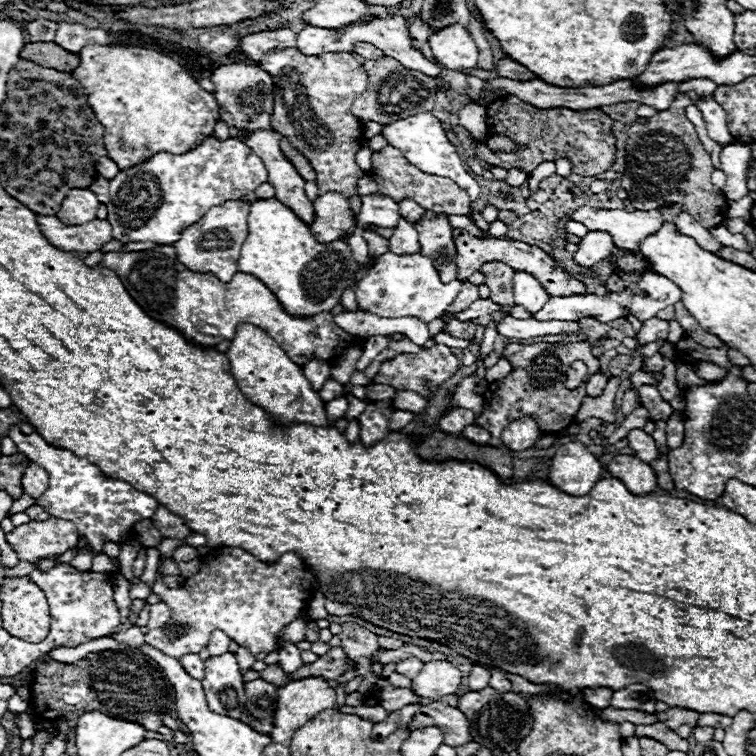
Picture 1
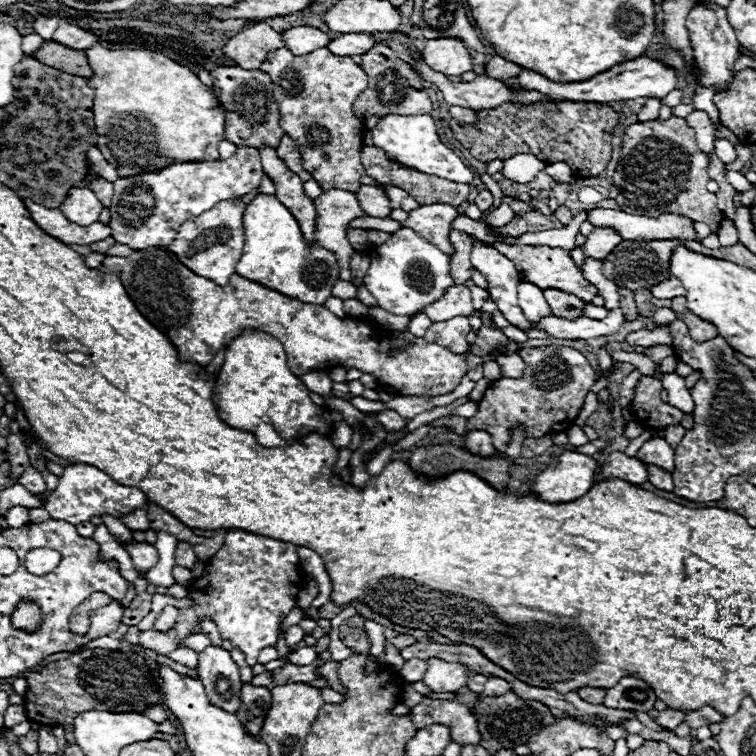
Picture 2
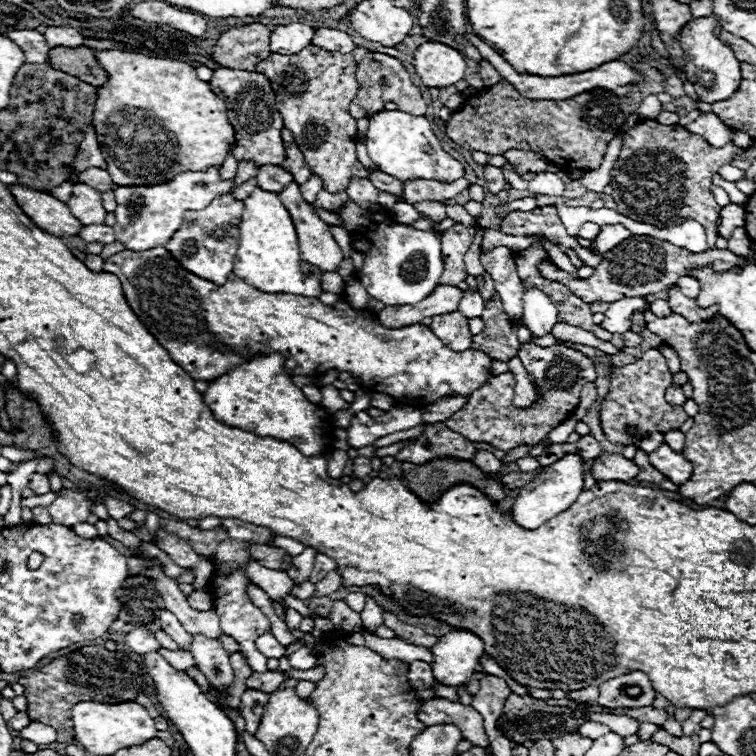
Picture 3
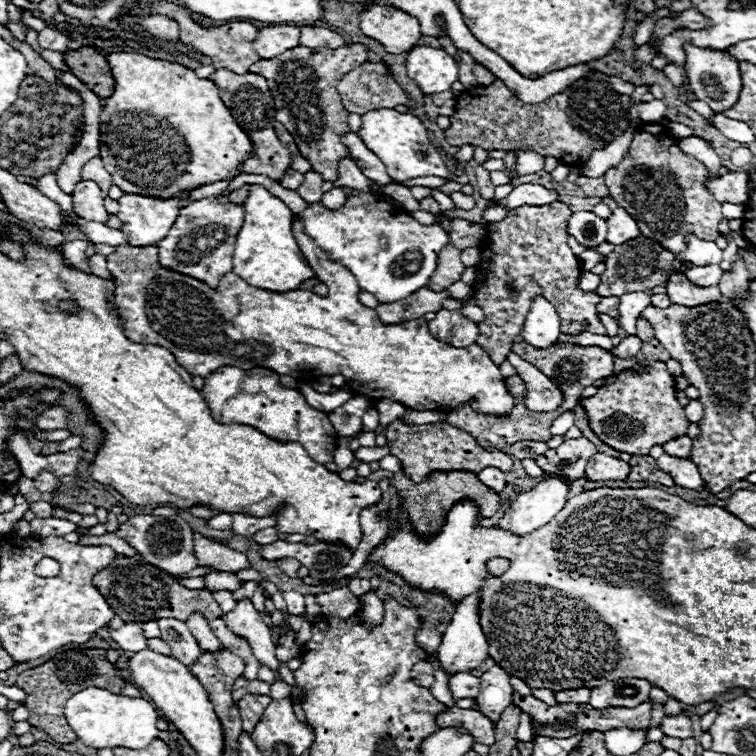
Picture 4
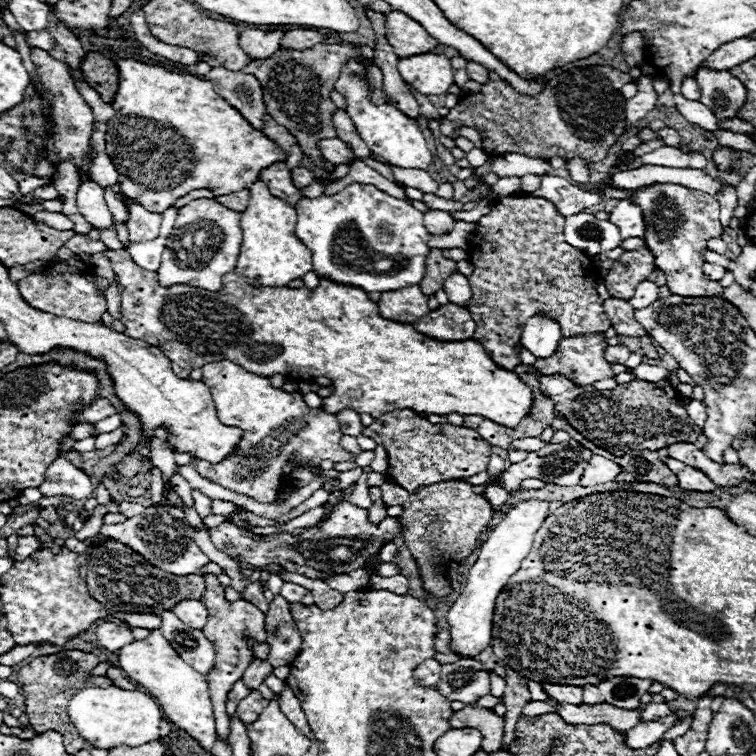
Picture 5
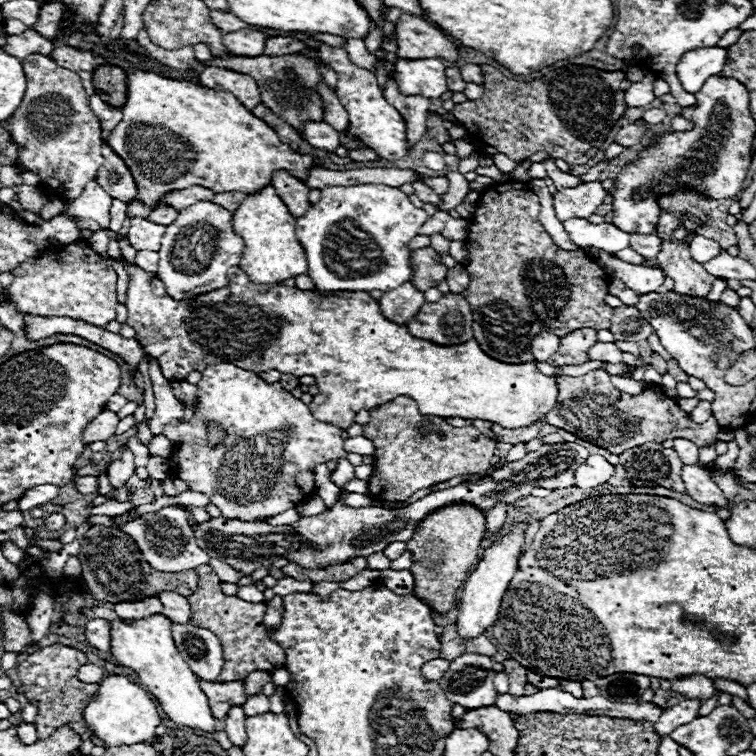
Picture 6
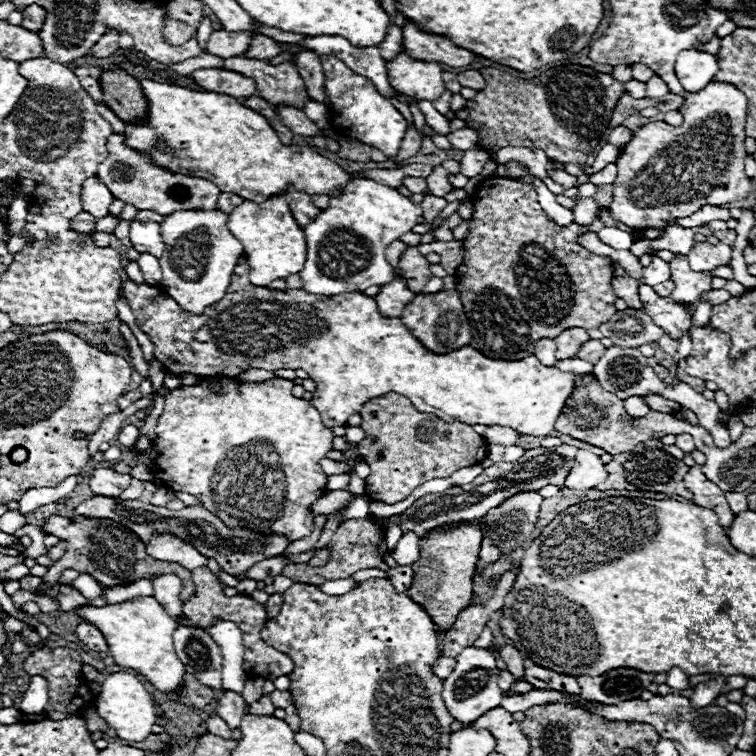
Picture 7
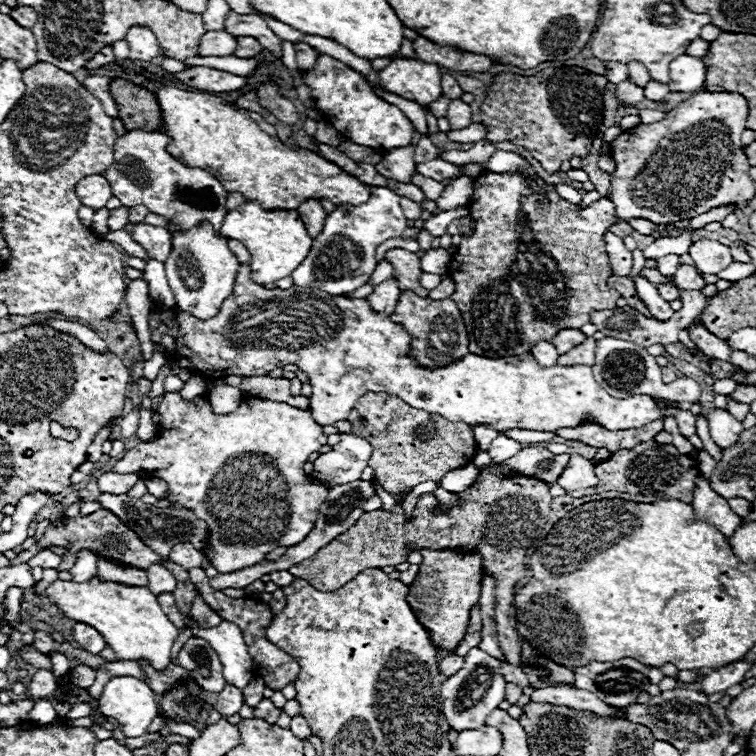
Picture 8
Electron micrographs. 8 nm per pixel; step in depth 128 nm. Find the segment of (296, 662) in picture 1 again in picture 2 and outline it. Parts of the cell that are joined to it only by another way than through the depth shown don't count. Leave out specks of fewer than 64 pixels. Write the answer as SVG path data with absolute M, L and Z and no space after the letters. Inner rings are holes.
M292 626L286 634L284 634L284 638L286 638L286 644L288 644L288 650L292 652L294 650L294 646L304 638L304 634L302 634L302 628L300 626Z

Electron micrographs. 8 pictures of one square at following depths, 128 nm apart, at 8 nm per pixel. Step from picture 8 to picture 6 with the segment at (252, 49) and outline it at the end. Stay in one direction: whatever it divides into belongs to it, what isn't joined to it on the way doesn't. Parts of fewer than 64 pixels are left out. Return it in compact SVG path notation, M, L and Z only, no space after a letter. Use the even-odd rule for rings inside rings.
M276 36L276 38L270 38L266 42L266 48L264 48L264 54L268 56L282 56L282 54L298 54L302 52L306 46L306 42L300 42L296 38L290 38L290 36Z

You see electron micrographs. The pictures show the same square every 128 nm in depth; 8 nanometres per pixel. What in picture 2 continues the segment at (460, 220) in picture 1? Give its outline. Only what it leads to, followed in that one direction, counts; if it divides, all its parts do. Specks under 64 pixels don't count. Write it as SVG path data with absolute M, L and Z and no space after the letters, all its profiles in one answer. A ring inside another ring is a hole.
M582 210L572 218L572 222L560 230L546 230L546 232L526 232L516 236L516 244L544 244L544 246L558 246L562 250L576 248L574 238L578 234L578 226L586 220L586 212Z

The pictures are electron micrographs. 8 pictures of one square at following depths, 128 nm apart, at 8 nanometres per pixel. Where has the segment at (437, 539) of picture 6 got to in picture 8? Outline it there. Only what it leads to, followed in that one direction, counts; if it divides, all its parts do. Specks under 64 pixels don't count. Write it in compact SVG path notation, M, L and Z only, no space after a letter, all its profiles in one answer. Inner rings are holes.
M424 548L422 558L424 560L420 562L418 576L410 584L410 592L406 600L410 608L414 610L414 614L418 616L418 620L424 624L424 628L428 628L432 642L452 652L464 638L470 610L472 606L476 606L478 596L480 596L482 556L480 552L464 552L464 554L458 550L432 552Z

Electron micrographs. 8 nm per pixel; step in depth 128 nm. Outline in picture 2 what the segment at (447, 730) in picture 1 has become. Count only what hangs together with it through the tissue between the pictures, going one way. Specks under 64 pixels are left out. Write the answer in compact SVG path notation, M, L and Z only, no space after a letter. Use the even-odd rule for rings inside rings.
M424 698L410 712L416 728L426 728L428 724L448 724L452 728L452 742L462 746L478 744L480 732L474 714L468 706L452 700L432 700Z

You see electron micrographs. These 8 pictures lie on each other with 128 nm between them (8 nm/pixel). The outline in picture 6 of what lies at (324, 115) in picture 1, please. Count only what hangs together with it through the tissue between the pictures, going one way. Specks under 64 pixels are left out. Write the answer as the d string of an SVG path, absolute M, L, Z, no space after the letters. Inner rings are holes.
M375 27L367 36L367 50L370 53L375 53L380 48L382 39L382 31ZM302 54L256 56L256 58L234 56L234 58L216 58L216 60L210 60L208 66L210 64L252 76L256 80L258 88L262 90L262 104L266 108L270 108L278 118L288 122L292 128L296 128L300 136L302 136L306 120L312 120L312 122L324 120L324 102L318 94L318 82L322 82L324 78L322 78L316 62L308 56L302 56Z

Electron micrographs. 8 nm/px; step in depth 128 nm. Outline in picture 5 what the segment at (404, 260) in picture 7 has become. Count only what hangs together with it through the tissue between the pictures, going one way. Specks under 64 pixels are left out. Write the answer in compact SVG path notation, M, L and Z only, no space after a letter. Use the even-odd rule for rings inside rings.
M434 248L432 254L428 256L426 262L426 276L420 282L420 288L424 294L436 294L438 290L442 290L442 284L448 276L452 276L456 272L456 262L444 258L444 252Z

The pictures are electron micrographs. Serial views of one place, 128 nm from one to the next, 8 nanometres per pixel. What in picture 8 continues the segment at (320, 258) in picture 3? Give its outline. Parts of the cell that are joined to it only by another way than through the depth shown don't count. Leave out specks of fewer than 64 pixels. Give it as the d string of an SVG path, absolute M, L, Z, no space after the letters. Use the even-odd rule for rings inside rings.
M228 240L232 252L238 256L238 274L232 296L224 300L220 312L212 320L196 320L192 314L182 312L178 306L160 308L152 306L148 314L150 336L154 344L160 344L168 352L168 362L178 364L188 370L196 370L210 378L236 376L266 376L270 370L286 364L298 366L308 374L312 396L310 408L312 416L320 426L330 426L338 420L348 420L350 410L356 400L370 392L388 392L402 398L416 410L426 410L444 416L450 422L466 422L472 426L486 424L496 432L522 428L556 432L558 428L578 426L582 420L590 418L608 430L628 430L640 428L660 416L676 416L680 434L690 438L696 434L696 416L688 410L658 410L650 396L632 396L626 400L612 398L594 380L590 366L550 366L542 368L536 358L528 352L522 356L508 358L484 358L476 354L462 356L460 360L444 368L420 366L416 358L410 356L410 334L404 326L394 324L388 314L374 312L364 298L348 296L328 296L326 292L312 292L312 288L290 288L290 290L268 290L250 280L250 254L246 246L238 240Z

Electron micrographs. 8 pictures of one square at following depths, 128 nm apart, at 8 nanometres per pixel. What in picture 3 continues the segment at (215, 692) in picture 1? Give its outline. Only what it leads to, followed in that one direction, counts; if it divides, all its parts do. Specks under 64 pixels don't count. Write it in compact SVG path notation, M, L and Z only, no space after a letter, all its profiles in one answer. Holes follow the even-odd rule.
M198 634L192 640L190 652L206 680L218 690L228 690L228 686L234 682L234 670L230 666L228 652L222 648L222 644L218 640L210 640Z

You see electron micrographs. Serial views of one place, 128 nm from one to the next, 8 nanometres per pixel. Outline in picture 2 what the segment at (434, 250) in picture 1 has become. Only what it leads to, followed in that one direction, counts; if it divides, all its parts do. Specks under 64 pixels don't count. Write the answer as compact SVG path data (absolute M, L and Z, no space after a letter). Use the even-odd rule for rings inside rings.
M426 204L412 210L404 226L418 232L424 240L430 240L430 244L436 244L436 248L440 248L444 254L452 256L454 248L448 240L448 232L452 230L456 214L456 208L450 204Z

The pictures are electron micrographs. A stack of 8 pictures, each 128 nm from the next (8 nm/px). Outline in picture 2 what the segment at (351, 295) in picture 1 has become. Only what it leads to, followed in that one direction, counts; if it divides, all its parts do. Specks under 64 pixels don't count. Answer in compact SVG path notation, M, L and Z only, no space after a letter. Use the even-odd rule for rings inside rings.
M338 188L322 192L320 196L314 198L313 202L318 214L314 240L322 248L328 248L338 256L338 262L342 264L342 268L346 268L340 272L340 278L350 282L348 262L352 256L352 246L348 242L348 224L354 218L364 216L364 212L352 192L338 190Z

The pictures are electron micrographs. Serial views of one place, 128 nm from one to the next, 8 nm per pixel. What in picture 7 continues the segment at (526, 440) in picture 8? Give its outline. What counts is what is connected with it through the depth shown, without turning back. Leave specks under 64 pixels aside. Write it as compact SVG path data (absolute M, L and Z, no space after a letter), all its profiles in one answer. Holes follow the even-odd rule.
M486 426L486 434L488 436L488 444L502 444L502 446L508 446L508 444L516 444L518 442L518 434L516 430L512 428L504 428L504 426Z

